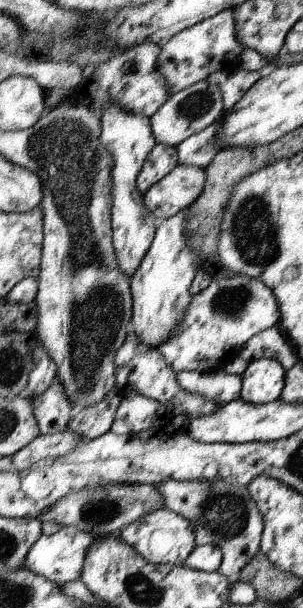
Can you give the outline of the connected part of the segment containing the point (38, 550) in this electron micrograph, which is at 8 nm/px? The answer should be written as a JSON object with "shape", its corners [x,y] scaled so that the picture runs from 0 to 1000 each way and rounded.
{"shape":[[[211,865],[168,882],[139,878],[89,910],[83,933],[122,947],[145,947],[188,964],[205,964],[224,956],[251,956],[264,952],[274,941],[290,901],[320,883],[307,877],[284,877],[244,865]]]}

